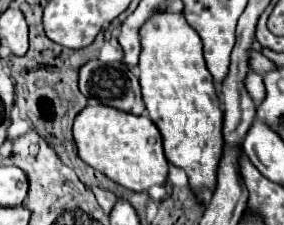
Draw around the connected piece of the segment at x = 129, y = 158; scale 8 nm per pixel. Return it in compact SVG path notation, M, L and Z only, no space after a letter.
M87 105L73 121L73 139L79 157L89 167L101 171L125 189L147 191L153 185L163 185L167 179L169 165L163 155L163 141L149 117L137 117L105 105Z

